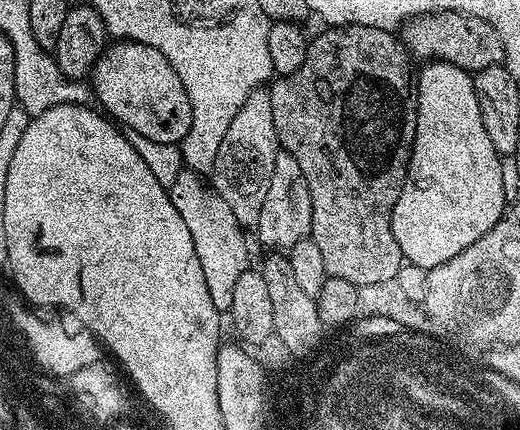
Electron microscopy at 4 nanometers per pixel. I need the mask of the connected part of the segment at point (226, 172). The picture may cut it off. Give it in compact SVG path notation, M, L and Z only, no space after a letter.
M262 86L246 98L243 106L239 106L239 114L231 118L231 126L227 126L227 134L223 134L223 142L211 169L211 187L217 193L224 193L242 230L255 230L259 226L259 213L263 211L263 198L267 198L267 186L271 186L271 170L275 170L278 151L275 118L271 118L271 94L268 87Z

